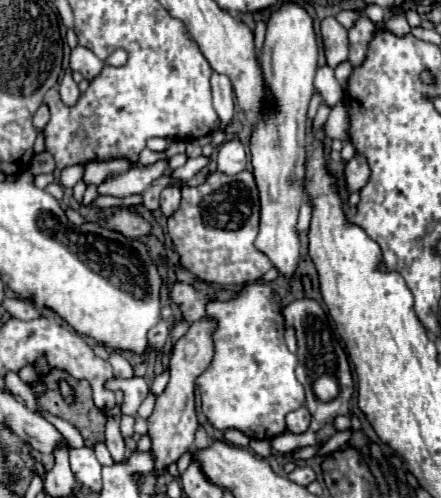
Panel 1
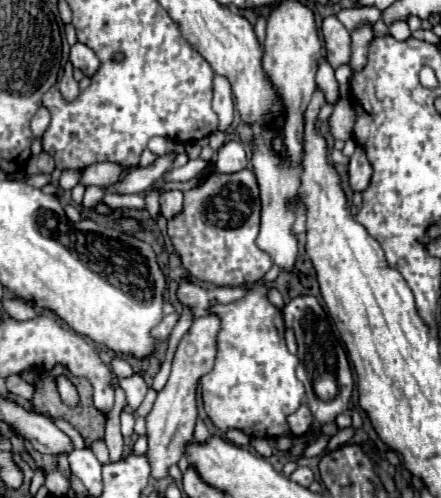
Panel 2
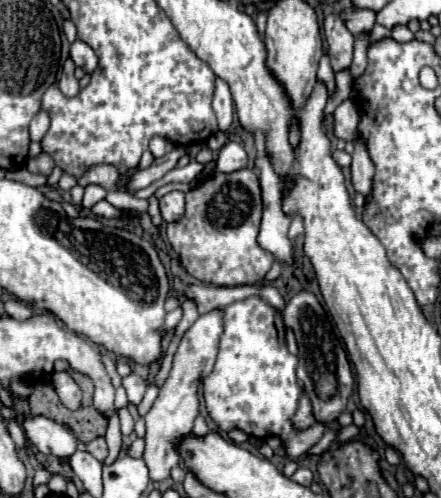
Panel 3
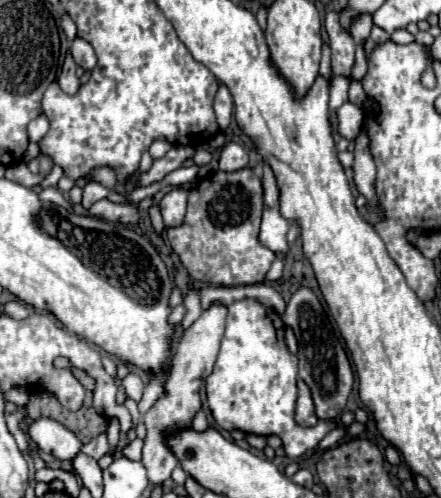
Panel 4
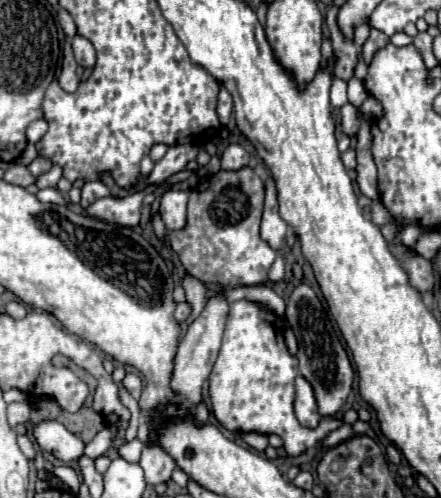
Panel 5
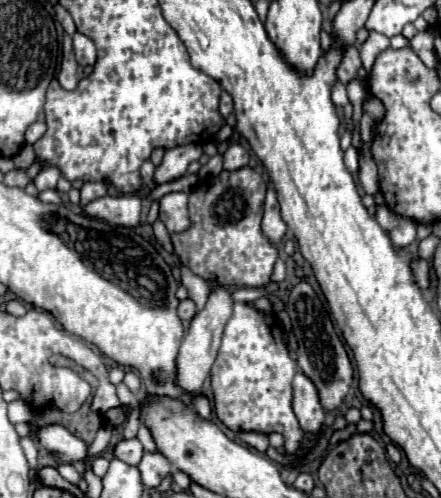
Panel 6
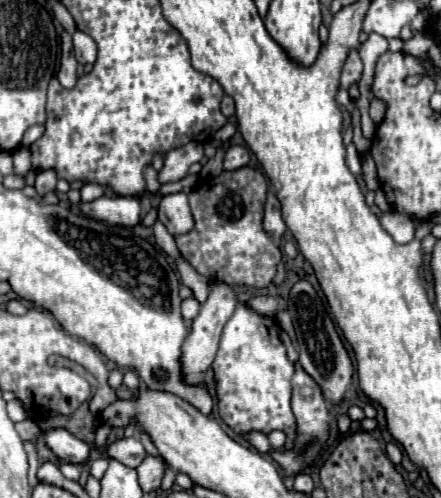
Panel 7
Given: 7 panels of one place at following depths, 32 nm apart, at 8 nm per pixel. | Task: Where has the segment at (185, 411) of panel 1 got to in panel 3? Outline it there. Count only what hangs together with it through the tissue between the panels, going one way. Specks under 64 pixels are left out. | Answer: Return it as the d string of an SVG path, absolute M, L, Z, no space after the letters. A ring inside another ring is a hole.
M210 310L202 314L182 336L178 350L174 354L170 376L166 378L164 386L160 388L160 396L156 398L150 412L144 416L146 420L146 448L144 448L144 462L148 464L150 480L158 482L170 476L170 470L180 464L178 456L178 442L180 438L192 432L194 418L198 416L200 400L198 400L198 386L202 384L204 374L210 374L218 354L218 342L224 330L224 312Z

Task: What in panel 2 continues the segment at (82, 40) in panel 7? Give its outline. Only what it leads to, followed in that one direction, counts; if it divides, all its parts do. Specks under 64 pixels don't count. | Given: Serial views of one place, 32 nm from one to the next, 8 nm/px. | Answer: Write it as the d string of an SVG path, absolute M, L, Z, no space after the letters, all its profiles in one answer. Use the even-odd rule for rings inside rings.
M76 42L70 48L70 62L74 64L74 68L80 68L86 76L92 76L100 68L98 56L86 44L80 44L80 42Z

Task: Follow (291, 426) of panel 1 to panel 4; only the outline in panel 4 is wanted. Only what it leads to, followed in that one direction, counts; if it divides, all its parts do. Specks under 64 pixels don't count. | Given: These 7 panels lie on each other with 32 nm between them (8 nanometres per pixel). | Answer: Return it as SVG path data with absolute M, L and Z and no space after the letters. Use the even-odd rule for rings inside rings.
M298 380L298 400L296 400L296 422L300 426L316 426L318 416L314 412L312 394L308 392L308 386L304 380Z

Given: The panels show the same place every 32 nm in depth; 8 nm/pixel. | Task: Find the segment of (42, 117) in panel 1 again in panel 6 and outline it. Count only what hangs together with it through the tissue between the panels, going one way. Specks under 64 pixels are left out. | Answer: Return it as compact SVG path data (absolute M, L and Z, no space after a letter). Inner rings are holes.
M36 122L36 124L32 124L32 126L26 130L24 144L34 144L44 132L46 132L46 124L44 124L44 122Z

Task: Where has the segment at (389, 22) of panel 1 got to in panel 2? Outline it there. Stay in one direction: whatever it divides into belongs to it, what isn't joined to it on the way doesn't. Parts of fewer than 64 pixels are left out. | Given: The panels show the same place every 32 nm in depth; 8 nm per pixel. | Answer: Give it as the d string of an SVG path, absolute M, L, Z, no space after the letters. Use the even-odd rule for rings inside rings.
M394 22L394 24L390 26L390 34L392 34L396 40L408 40L408 38L412 36L412 32L410 32L410 28L408 28L406 22Z

